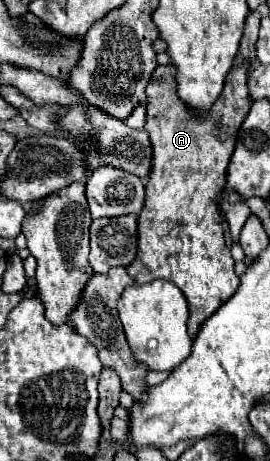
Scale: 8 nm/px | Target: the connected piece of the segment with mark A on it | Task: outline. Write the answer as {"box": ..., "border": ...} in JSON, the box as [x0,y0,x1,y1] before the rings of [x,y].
{"box":[128,62,252,338],"border":[[[250,62],[234,64],[226,76],[222,94],[204,114],[190,110],[178,98],[174,64],[158,66],[146,88],[148,118],[144,128],[152,140],[154,162],[146,180],[146,202],[138,218],[138,256],[128,266],[128,272],[138,284],[162,278],[184,292],[190,306],[190,338],[196,338],[202,322],[240,286],[230,244],[226,244],[228,224],[220,216],[218,202],[224,198],[226,168],[234,152],[238,128],[252,106],[248,92],[250,70]]]}

